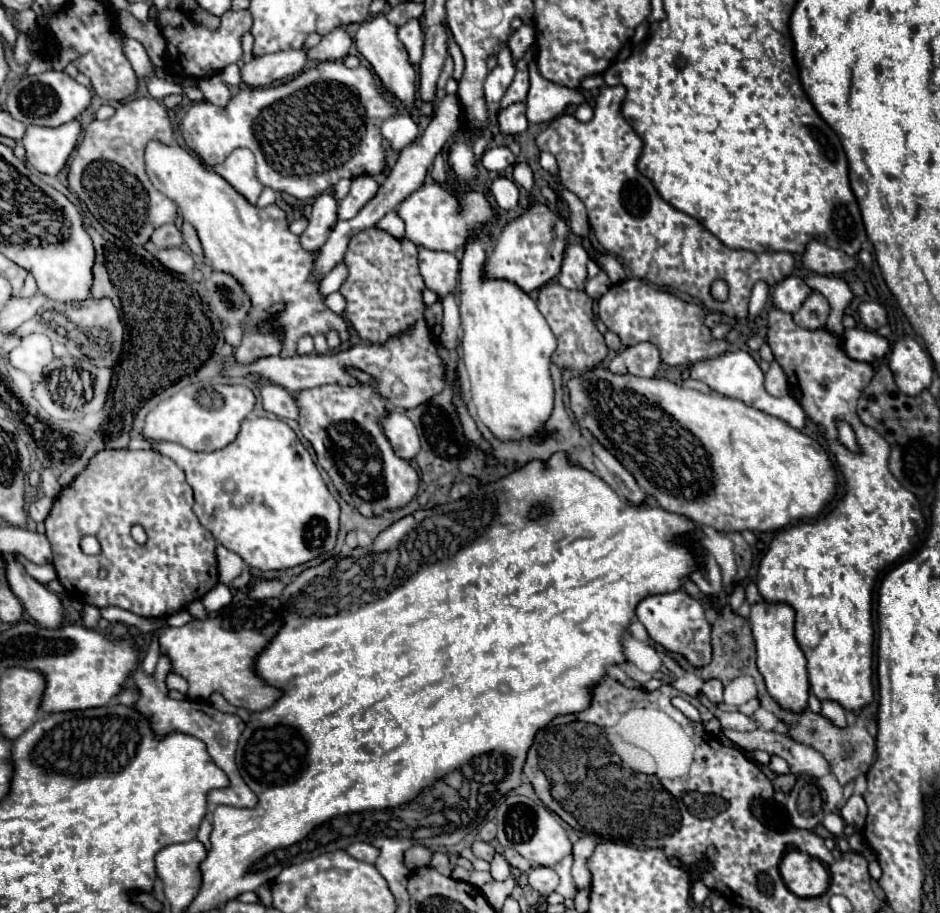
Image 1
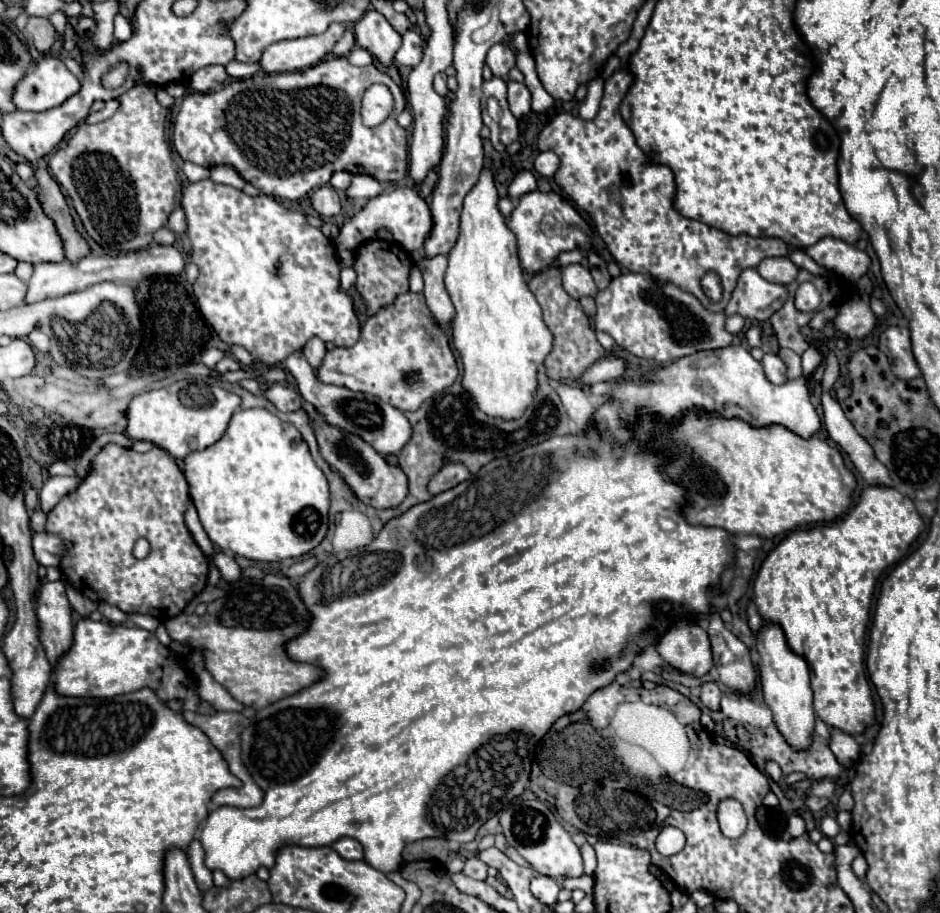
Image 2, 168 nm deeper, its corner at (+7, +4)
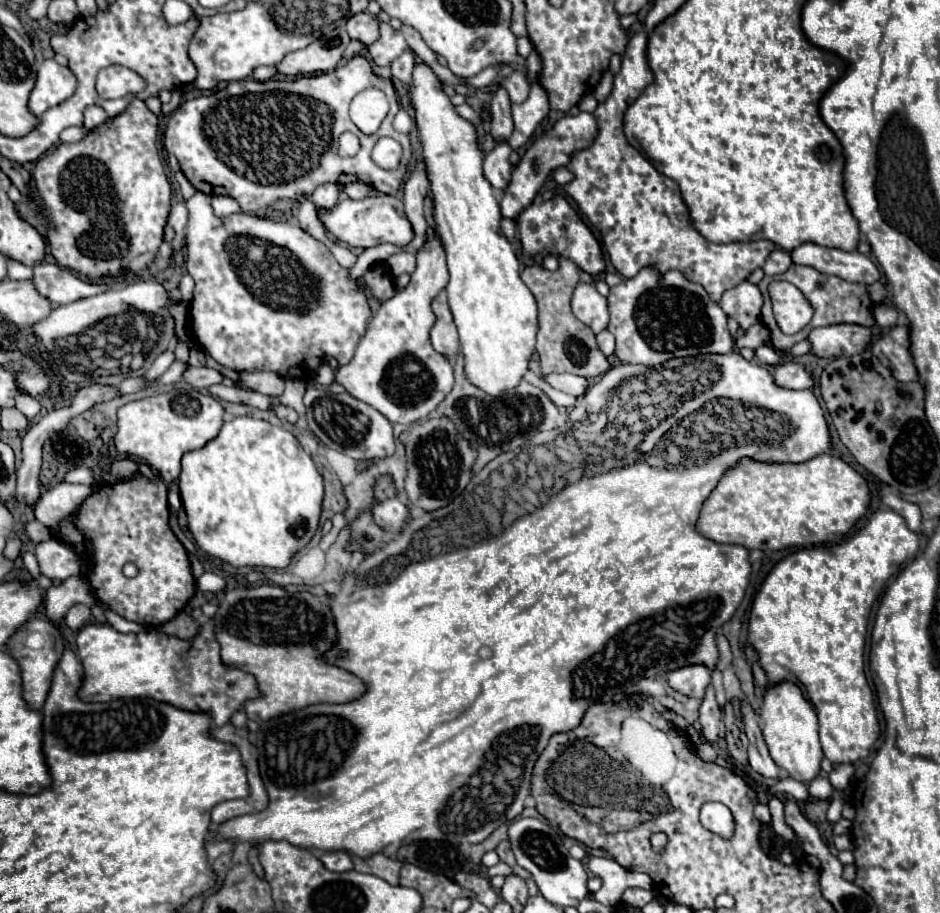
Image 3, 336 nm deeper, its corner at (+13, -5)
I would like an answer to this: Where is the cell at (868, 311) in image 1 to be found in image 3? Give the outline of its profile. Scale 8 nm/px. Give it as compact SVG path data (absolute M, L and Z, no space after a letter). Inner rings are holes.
M832 324L824 328L814 328L808 336L812 342L812 352L822 358L830 356L854 356L864 352L870 344L870 328L860 324Z

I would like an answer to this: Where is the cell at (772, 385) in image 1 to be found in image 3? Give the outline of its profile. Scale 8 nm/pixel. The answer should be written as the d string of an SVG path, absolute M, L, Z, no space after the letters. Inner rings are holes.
M798 362L778 364L772 370L772 378L774 378L774 384L780 388L794 388L794 390L812 388L812 376Z

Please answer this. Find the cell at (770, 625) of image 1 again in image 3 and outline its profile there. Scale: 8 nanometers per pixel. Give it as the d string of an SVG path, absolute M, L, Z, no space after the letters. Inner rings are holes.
M768 682L762 696L760 718L764 722L762 732L772 760L778 766L782 766L794 780L800 782L814 780L820 772L820 760L824 754L818 742L818 718L810 702L804 698L802 690L794 682L780 682L780 684Z

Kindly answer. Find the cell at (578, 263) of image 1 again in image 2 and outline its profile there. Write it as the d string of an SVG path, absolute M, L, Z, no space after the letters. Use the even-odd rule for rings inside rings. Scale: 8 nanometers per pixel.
M568 265L562 267L562 283L564 289L570 297L574 299L582 299L582 297L594 297L598 287L590 275L588 269L584 269L582 265Z

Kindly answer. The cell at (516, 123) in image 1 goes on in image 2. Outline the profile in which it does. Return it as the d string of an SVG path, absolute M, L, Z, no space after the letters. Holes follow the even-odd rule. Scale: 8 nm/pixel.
M510 81L508 83L508 103L510 103L510 111L514 113L514 117L522 117L530 111L530 91L524 83L518 81Z

